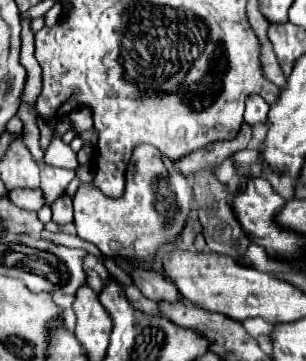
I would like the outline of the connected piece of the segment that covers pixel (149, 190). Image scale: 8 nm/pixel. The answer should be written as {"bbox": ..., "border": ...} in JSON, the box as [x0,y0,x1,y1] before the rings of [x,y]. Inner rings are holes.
{"bbox":[73,144,193,260],"border":[[[151,144],[135,146],[133,158],[125,170],[125,194],[121,198],[105,198],[101,190],[93,190],[91,182],[81,182],[73,198],[73,224],[77,236],[99,248],[103,258],[123,260],[149,260],[163,244],[173,244],[191,214],[193,188],[165,154]],[[177,208],[177,222],[175,222]]]}

